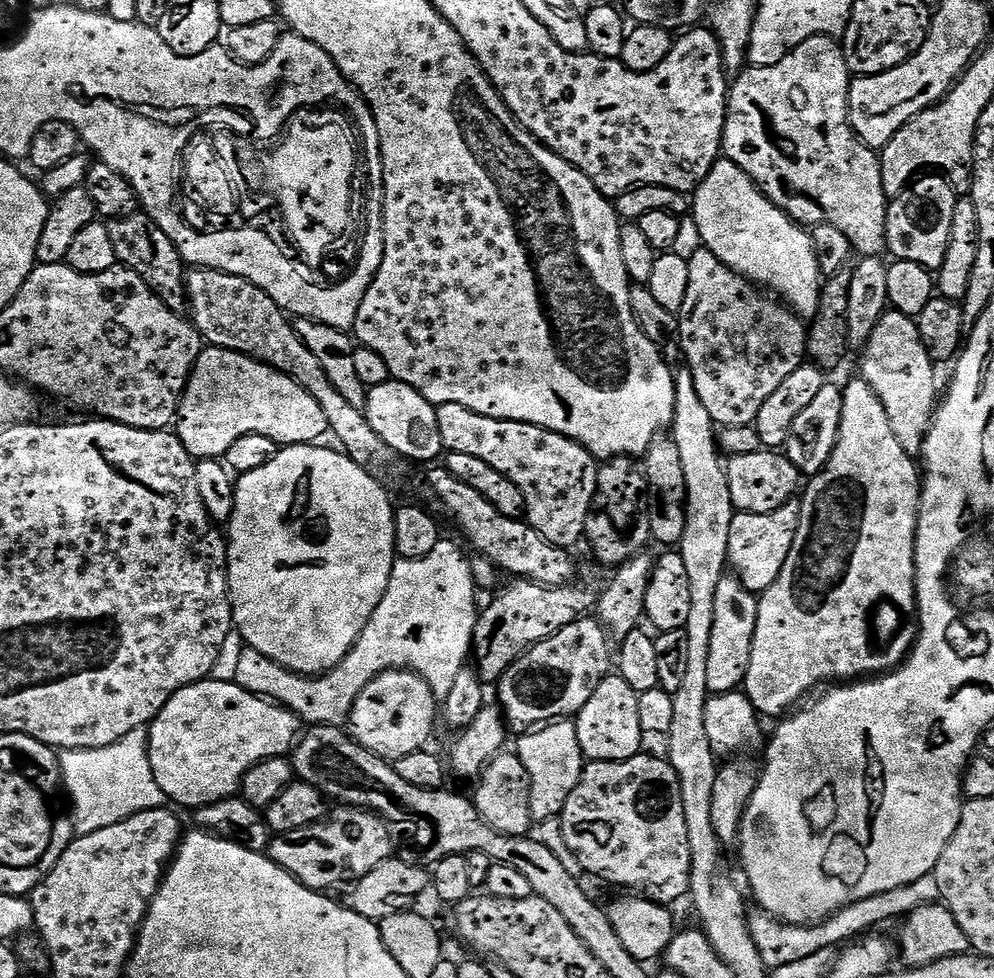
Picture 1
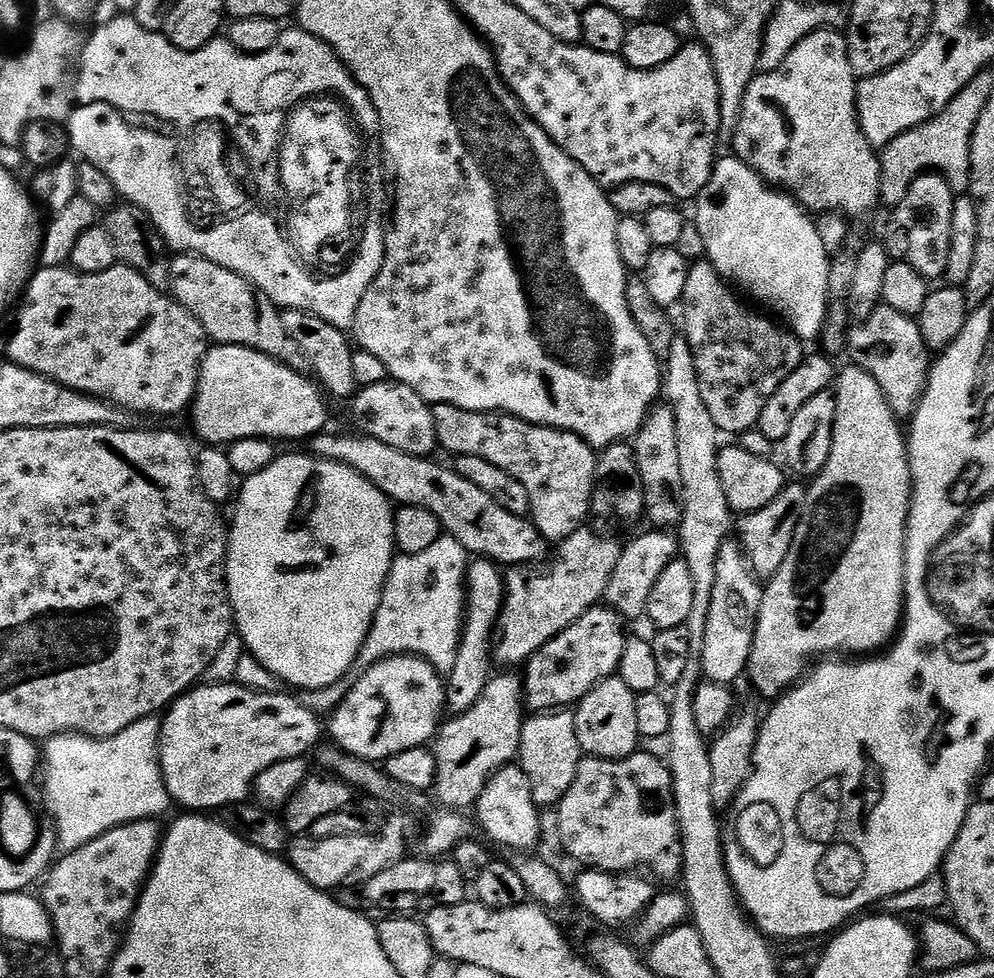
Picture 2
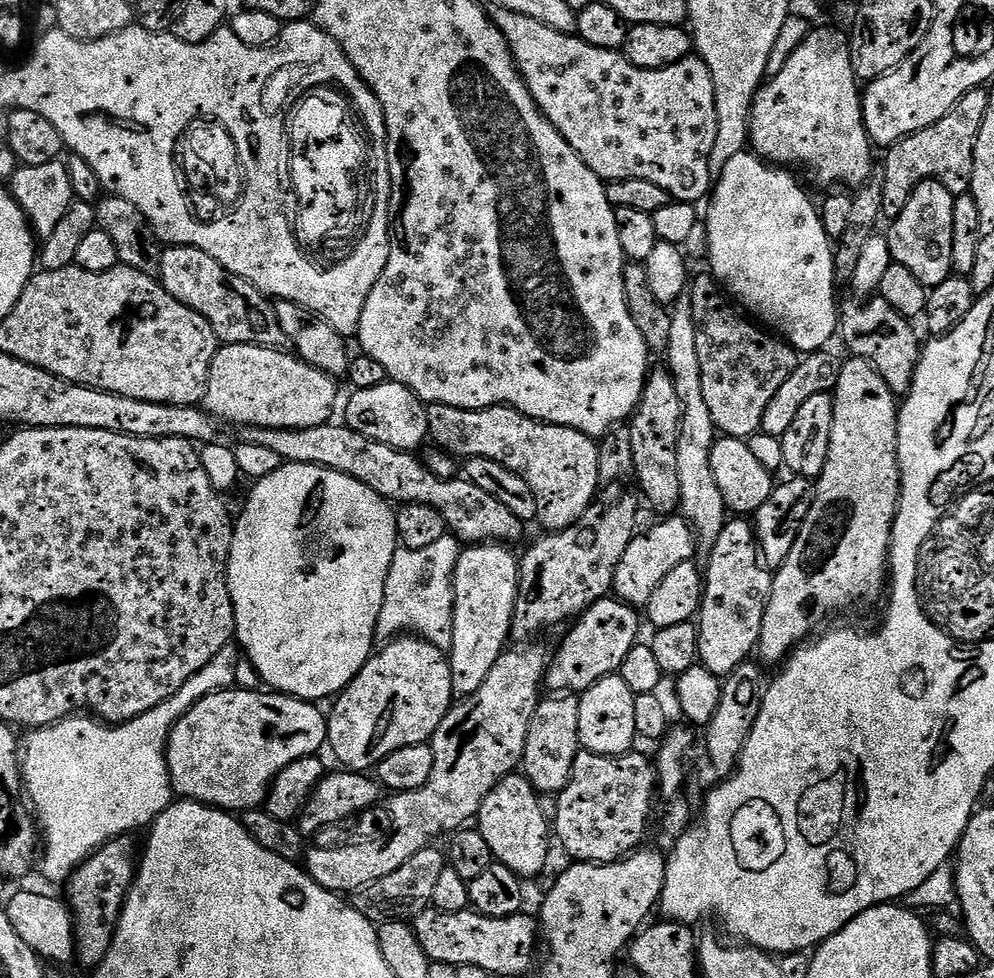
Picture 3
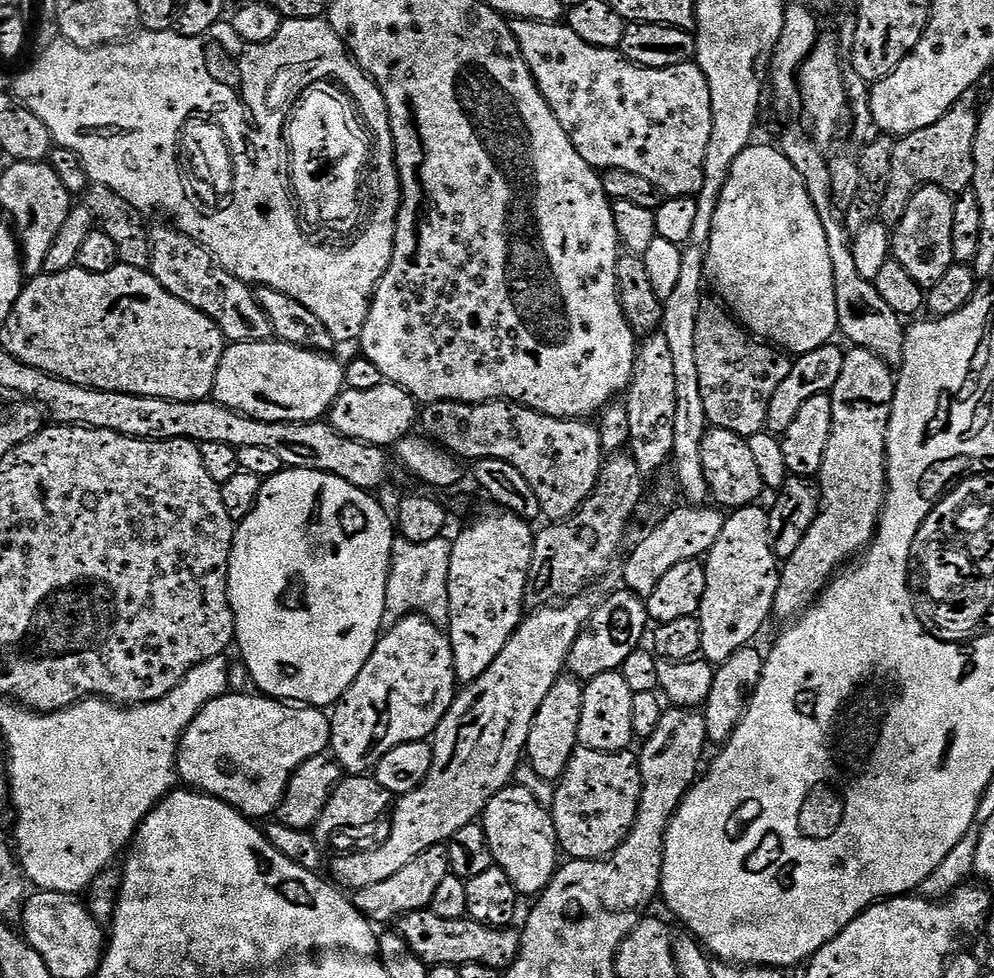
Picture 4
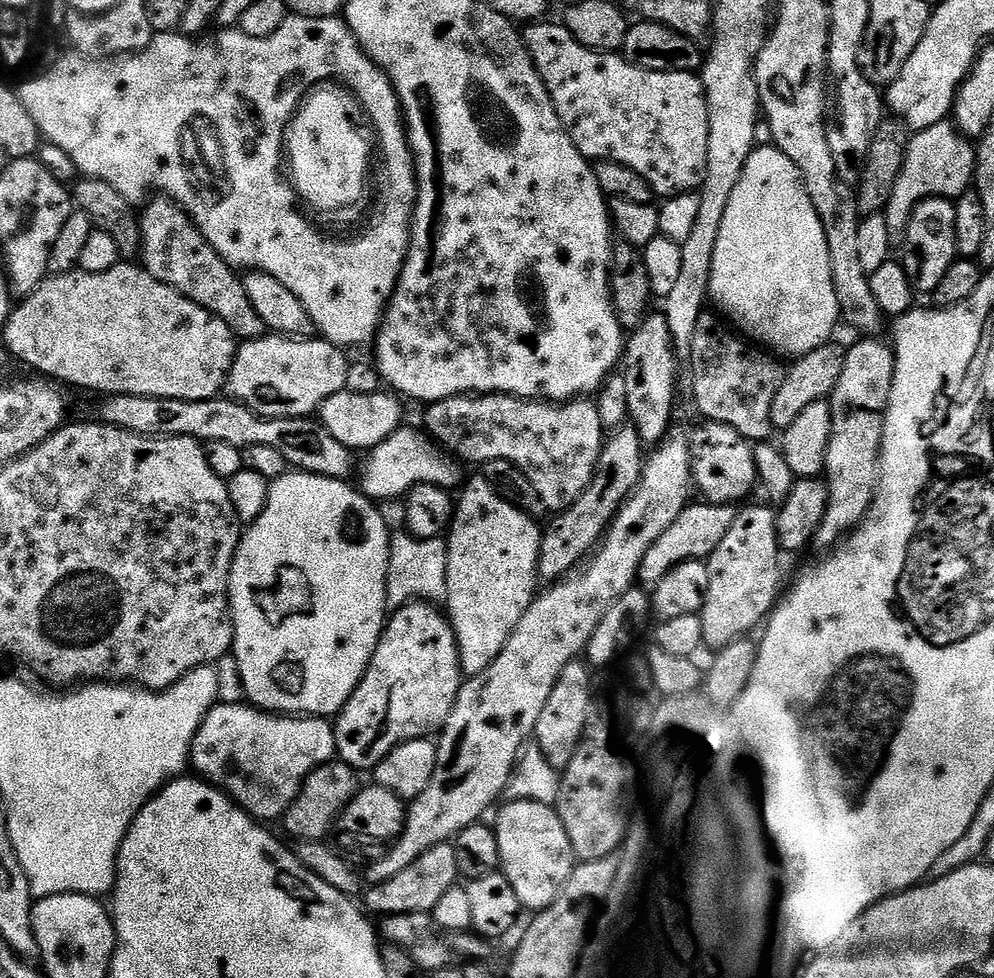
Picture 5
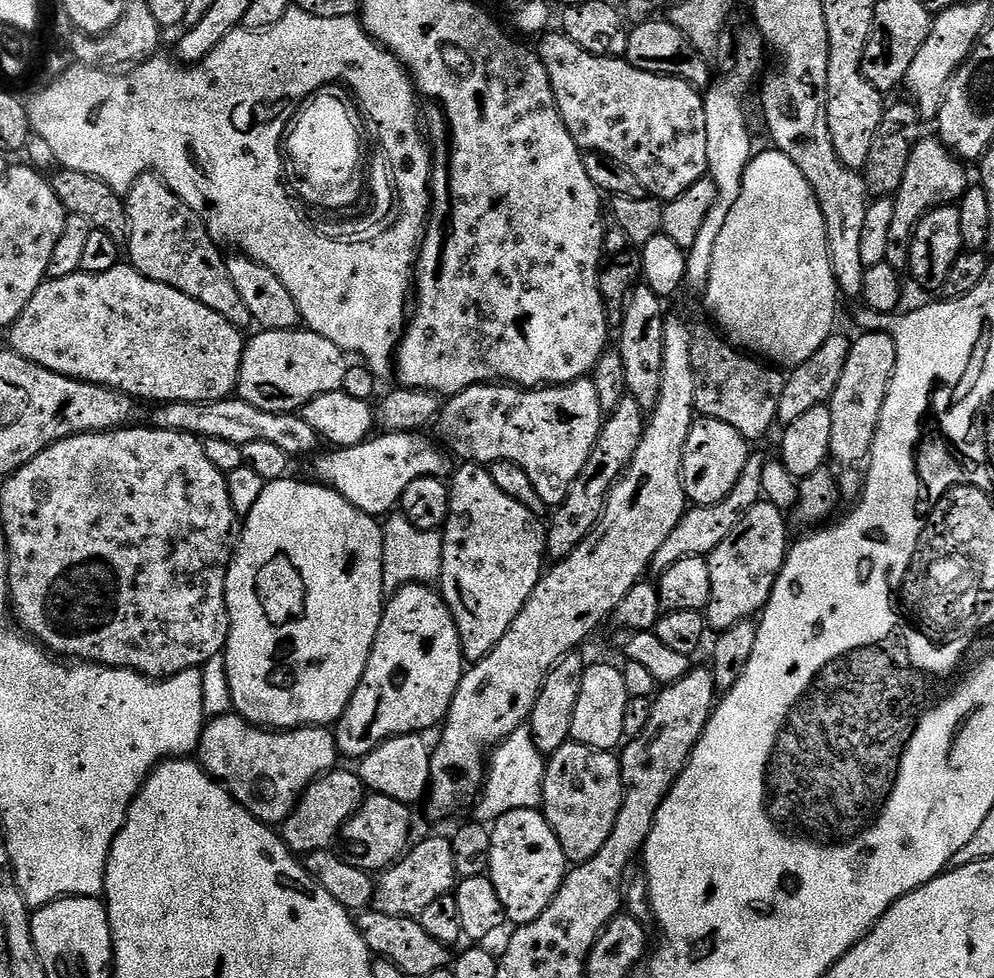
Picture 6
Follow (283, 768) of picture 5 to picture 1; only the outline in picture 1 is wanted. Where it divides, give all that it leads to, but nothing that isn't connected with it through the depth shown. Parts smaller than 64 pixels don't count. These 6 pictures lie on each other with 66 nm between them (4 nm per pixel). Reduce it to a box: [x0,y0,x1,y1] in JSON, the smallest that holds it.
[147,678,302,810]

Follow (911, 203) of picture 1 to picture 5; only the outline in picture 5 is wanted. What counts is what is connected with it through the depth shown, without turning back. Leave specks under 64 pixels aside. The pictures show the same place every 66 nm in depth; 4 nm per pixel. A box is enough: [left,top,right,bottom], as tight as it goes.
[902,196,958,293]

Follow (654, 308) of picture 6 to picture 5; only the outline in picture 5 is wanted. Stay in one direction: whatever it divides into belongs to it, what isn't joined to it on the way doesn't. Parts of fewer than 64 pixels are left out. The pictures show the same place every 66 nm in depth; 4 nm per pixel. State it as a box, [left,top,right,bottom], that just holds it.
[622,311,678,446]

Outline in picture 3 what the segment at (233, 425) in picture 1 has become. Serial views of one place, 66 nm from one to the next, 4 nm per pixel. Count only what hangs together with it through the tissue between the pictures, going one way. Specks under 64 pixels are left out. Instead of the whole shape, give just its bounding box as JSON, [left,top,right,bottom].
[202,344,336,428]

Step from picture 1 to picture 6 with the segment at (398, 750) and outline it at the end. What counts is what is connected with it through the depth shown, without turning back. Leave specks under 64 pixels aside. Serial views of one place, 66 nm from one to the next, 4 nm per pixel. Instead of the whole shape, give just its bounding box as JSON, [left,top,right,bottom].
[334,584,466,762]

